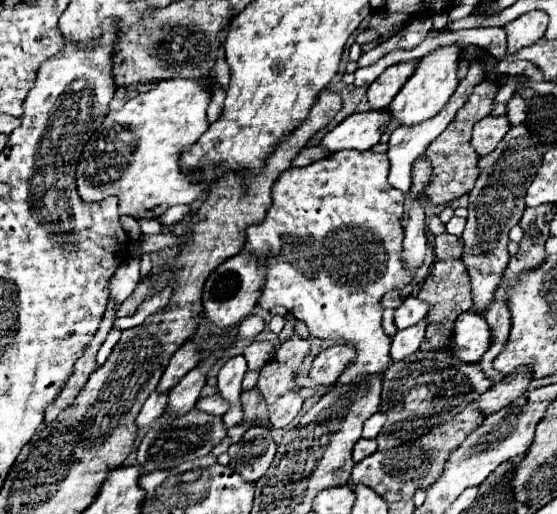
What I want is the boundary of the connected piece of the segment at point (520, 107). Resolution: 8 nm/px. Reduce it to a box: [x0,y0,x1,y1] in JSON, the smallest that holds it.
[507,94,527,124]

